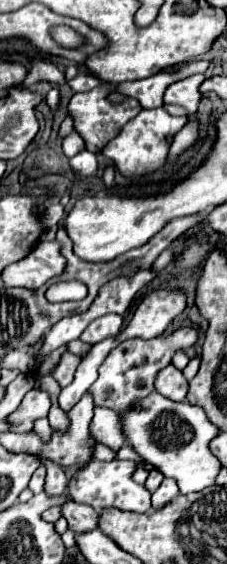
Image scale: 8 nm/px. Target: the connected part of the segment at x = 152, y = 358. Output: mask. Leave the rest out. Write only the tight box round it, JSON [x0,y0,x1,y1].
[88,326,198,412]

